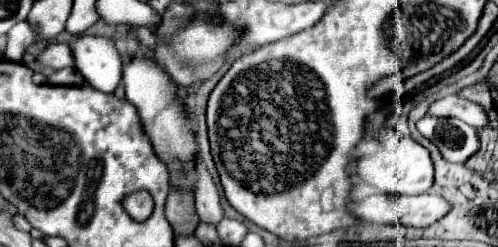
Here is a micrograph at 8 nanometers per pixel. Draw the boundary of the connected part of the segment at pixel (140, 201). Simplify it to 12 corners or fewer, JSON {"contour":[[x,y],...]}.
{"contour":[[149,193],[125,197],[123,207],[135,221],[153,213]]}

